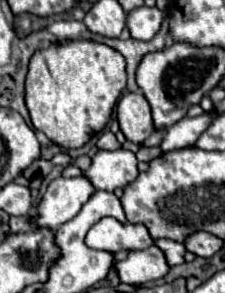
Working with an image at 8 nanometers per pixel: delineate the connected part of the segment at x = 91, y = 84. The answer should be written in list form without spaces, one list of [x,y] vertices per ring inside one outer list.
[[[68,40],[36,50],[26,76],[26,106],[36,130],[64,148],[80,148],[110,120],[126,88],[124,56],[100,42]]]

